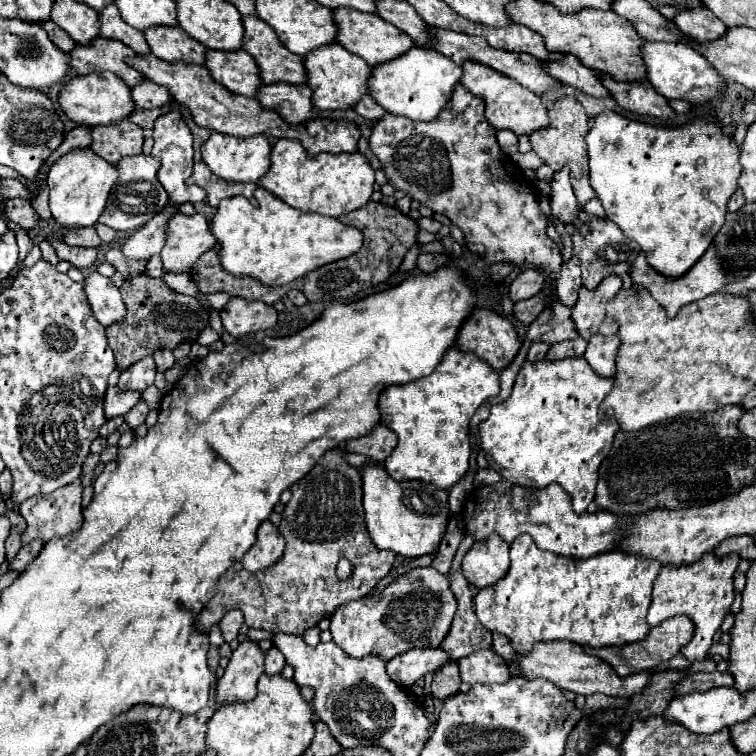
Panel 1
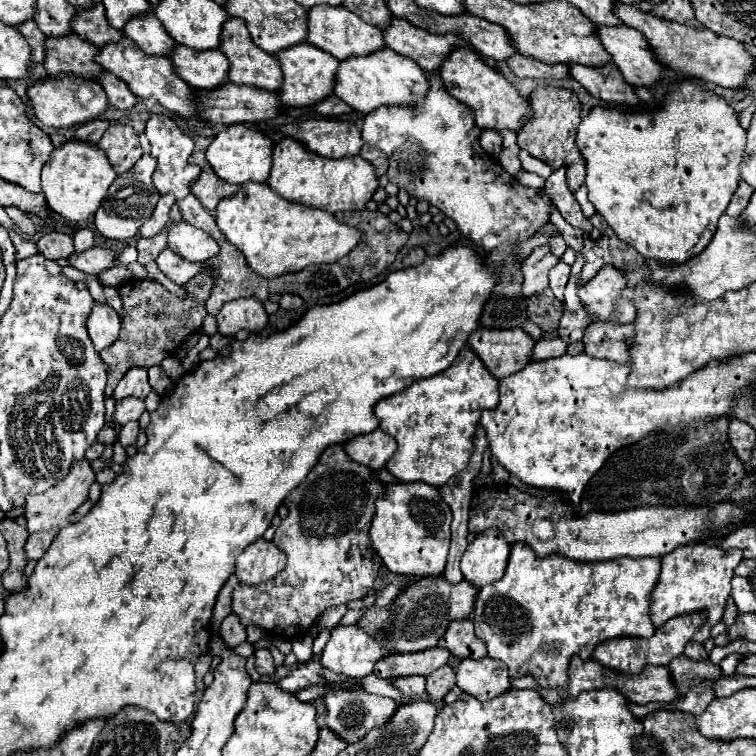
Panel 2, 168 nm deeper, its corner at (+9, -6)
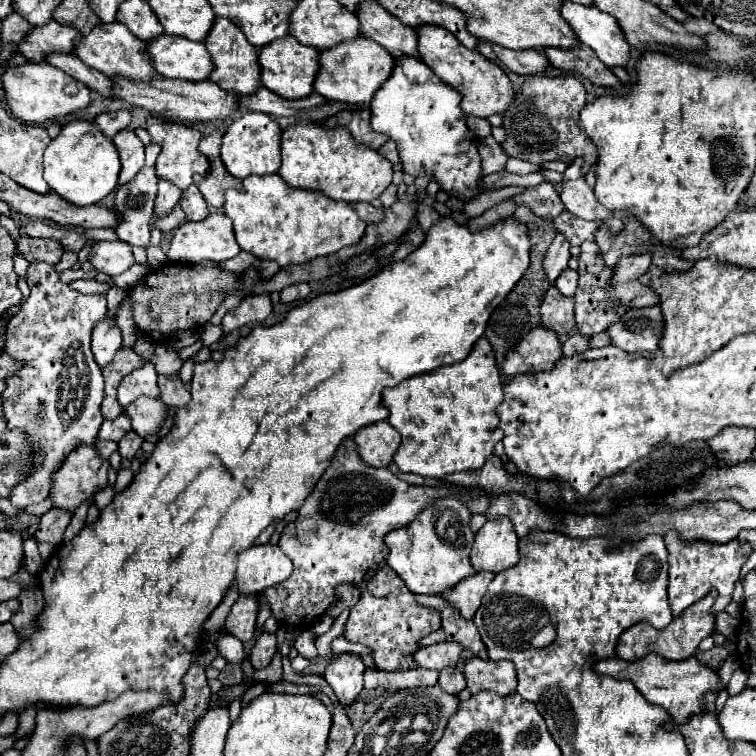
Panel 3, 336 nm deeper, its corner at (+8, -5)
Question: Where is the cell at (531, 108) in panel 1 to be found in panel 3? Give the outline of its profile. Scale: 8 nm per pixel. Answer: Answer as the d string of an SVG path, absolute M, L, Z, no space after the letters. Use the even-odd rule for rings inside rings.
M424 25L418 29L418 41L420 41L420 59L452 89L460 91L462 95L462 111L472 117L488 119L490 115L502 115L512 103L514 103L514 89L508 75L498 67L496 63L488 61L478 51L470 51L460 41L448 33L446 29Z

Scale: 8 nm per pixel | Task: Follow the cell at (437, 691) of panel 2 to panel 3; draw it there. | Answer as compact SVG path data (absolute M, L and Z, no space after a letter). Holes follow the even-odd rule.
M446 667L440 671L438 685L440 685L440 689L444 689L444 693L456 695L466 687L466 681L464 681L462 671L458 671L456 667Z

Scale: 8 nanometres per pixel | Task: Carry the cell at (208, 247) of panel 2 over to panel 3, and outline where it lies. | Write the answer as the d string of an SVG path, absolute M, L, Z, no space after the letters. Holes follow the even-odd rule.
M212 213L204 221L184 223L174 231L168 259L202 263L202 261L224 261L240 253L236 245L232 221L224 213Z

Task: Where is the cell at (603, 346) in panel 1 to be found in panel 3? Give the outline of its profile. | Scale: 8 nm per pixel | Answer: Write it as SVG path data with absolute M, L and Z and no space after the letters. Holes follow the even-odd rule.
M646 307L646 309L628 309L620 321L612 323L606 333L612 339L612 345L626 351L626 353L640 353L640 351L656 351L658 339L662 329L660 307Z

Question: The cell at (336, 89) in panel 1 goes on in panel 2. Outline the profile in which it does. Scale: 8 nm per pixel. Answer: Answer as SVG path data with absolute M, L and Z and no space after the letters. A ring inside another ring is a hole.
M301 42L293 48L285 48L279 54L275 54L275 58L279 60L281 72L283 72L283 82L279 88L279 98L285 106L293 106L293 108L305 108L305 106L315 106L317 102L321 102L325 96L329 96L333 92L335 86L335 72L339 66L339 60L333 58L331 54Z

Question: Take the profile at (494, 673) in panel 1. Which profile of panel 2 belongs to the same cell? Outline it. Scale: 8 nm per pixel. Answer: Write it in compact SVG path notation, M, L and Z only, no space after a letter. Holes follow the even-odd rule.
M467 658L457 668L457 686L477 700L491 700L511 688L511 678L499 660Z

